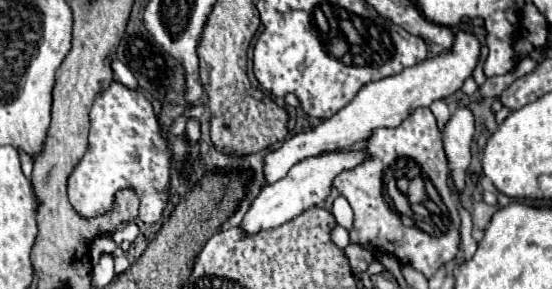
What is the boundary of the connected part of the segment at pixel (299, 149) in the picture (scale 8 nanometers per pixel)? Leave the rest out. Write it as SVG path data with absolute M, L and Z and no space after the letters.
M459 31L451 51L429 57L425 59L425 63L419 63L417 67L409 67L397 75L365 83L357 93L357 97L341 111L337 111L333 117L321 121L311 131L293 135L283 143L279 151L269 153L265 157L265 181L275 183L277 179L285 177L295 163L307 157L335 151L335 149L345 149L355 143L363 143L379 127L387 127L387 129L399 127L403 119L409 117L409 113L413 113L417 107L429 107L433 101L445 99L455 91L459 91L463 81L471 75L473 67L477 65L477 59L479 59L479 41L473 35Z

